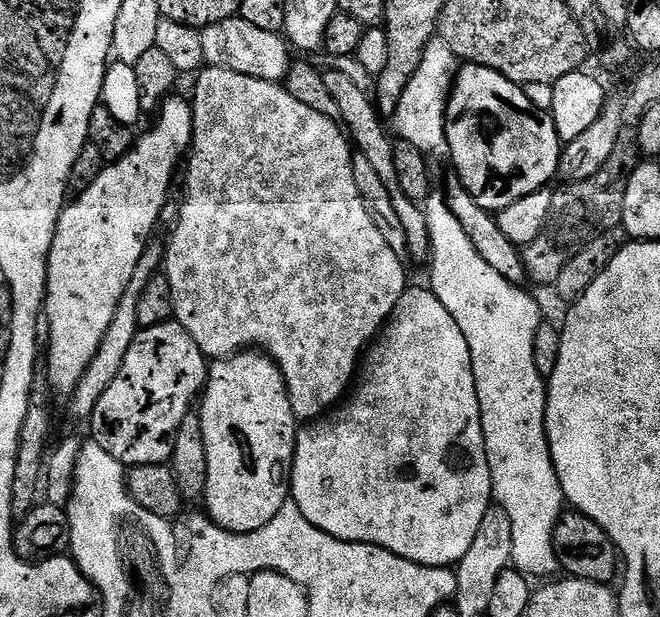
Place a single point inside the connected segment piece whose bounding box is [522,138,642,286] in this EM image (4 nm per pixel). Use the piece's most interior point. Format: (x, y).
(582, 211)

